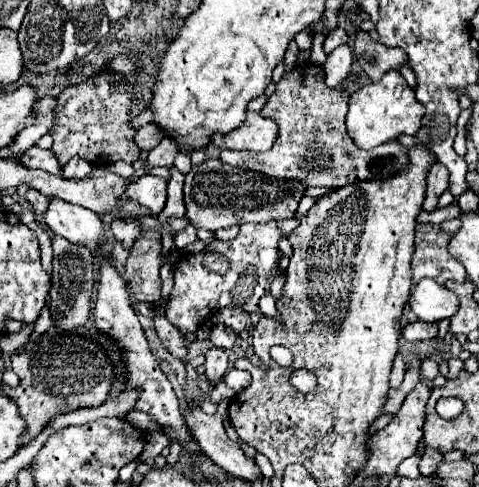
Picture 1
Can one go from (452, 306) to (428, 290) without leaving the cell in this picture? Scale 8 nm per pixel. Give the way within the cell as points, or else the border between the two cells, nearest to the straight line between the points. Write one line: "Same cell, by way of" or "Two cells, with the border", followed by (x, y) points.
Same cell, by way of (441, 298)

